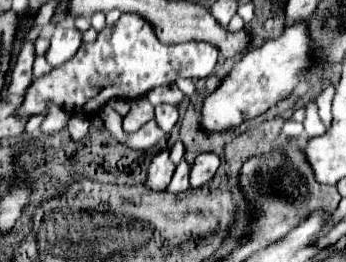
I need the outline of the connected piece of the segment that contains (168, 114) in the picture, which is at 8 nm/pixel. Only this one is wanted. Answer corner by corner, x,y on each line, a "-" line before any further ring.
161,104
155,108
155,122
163,132
169,132
177,124
177,118
179,118
179,112
171,104

